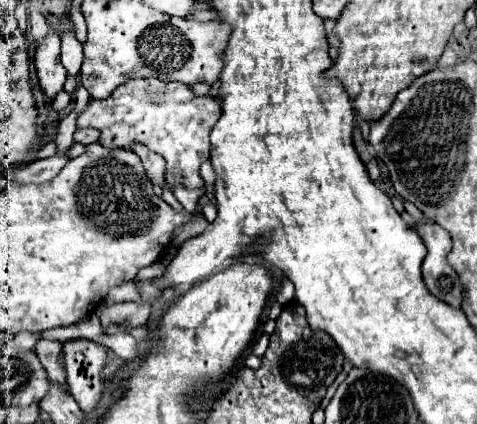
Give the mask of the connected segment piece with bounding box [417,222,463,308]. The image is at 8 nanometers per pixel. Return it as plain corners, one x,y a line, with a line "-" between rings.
417,222
419,236
427,246
427,256
423,260
423,280
433,296
447,302
449,306
461,306
461,282
455,270
447,264
447,254
451,252
451,236
437,224

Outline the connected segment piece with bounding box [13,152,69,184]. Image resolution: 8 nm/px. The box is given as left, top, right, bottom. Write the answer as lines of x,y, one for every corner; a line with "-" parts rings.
67,152
55,154
51,158
43,158
43,160
33,160
27,166
17,168
15,174
13,174
13,180
19,180
23,184
43,184
43,182
49,182
67,162
69,162

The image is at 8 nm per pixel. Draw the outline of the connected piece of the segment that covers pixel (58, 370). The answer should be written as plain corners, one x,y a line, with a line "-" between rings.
39,340
35,346
35,354
43,364
47,376
59,384
65,384
65,372
61,362
61,342
53,340

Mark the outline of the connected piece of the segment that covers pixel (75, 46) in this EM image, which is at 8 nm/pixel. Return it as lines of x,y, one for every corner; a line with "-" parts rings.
65,30
61,36
61,64
65,66
69,76
79,76
79,68
83,62
83,50
81,50
81,42
75,38
75,32

